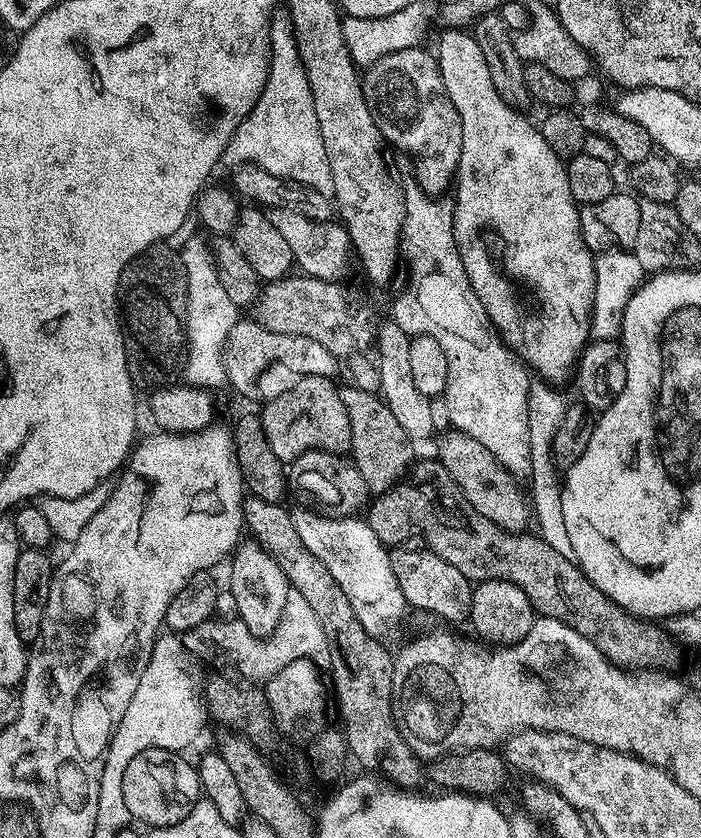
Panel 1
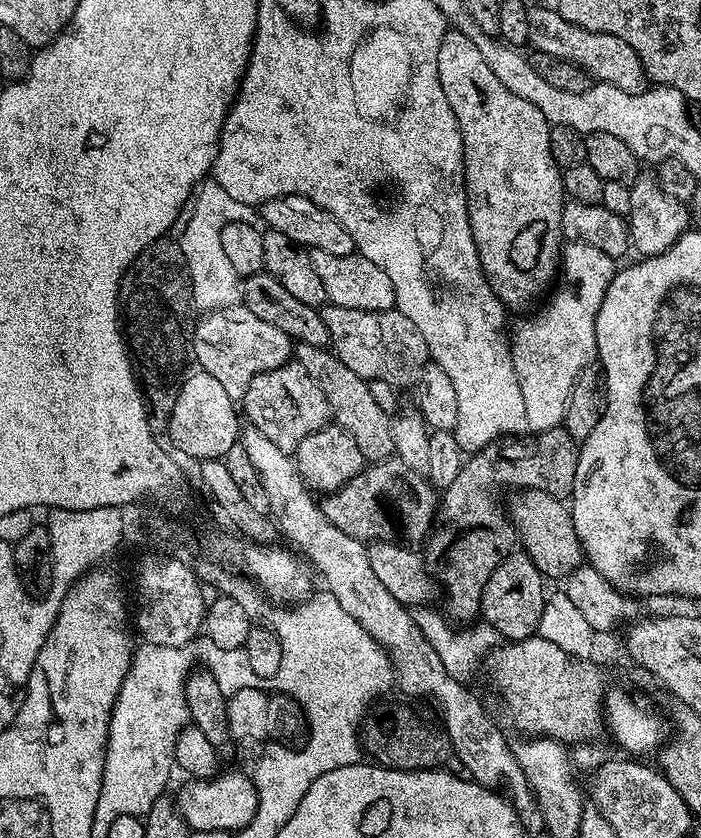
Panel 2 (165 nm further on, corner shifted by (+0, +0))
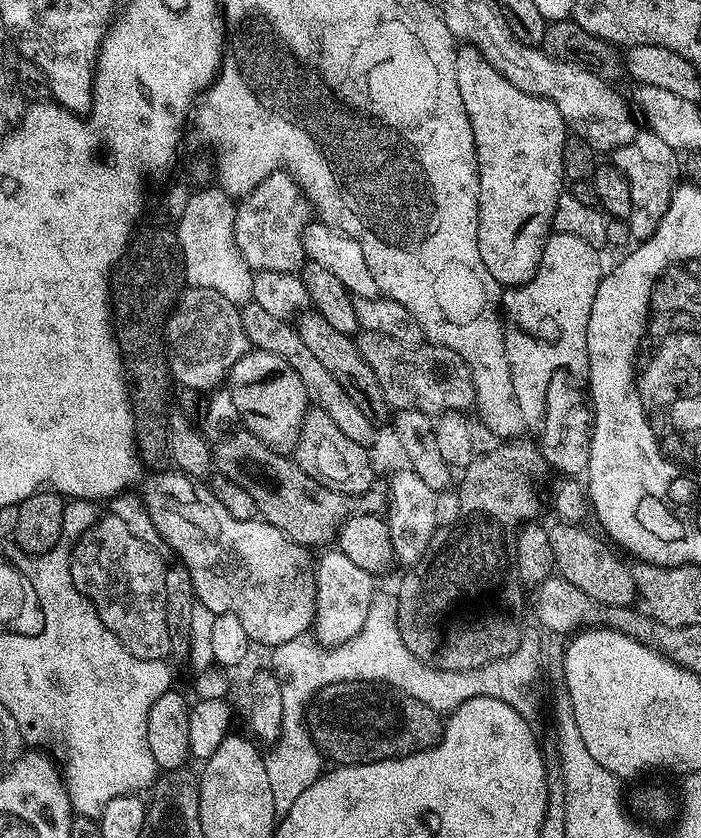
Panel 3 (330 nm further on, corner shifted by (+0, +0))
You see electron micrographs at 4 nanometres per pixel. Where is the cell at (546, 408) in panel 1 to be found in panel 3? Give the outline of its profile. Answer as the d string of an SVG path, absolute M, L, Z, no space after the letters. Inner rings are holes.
M557 232L549 235L544 243L538 270L530 282L512 286L502 296L502 323L506 358L510 362L510 378L514 382L514 394L522 409L525 429L538 434L544 428L546 418L546 390L559 370L587 371L588 351L586 350L586 326L590 322L590 306L594 306L594 294L598 294L602 267L600 256L593 245L574 238L574 234Z

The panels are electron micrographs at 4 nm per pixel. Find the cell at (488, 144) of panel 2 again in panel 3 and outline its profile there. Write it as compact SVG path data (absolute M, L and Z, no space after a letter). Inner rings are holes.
M460 46L456 49L456 77L466 114L474 130L476 161L480 175L478 198L478 254L486 262L486 270L502 286L519 286L530 282L538 270L544 243L552 232L554 206L558 206L560 193L565 191L566 181L562 170L562 146L570 132L564 123L558 106L546 98L538 98L518 90L490 62L482 58L477 48Z

